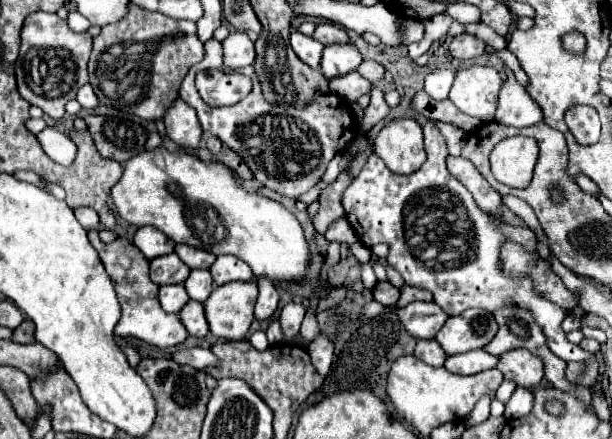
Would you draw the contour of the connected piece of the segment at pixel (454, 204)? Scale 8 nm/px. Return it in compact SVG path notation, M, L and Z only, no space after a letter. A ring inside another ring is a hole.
M429 120L423 127L423 140L424 148L427 150L427 160L417 172L409 176L397 176L385 166L385 162L377 154L371 154L361 174L343 192L345 216L353 226L359 242L365 244L367 248L385 242L389 246L387 262L403 276L407 284L427 288L433 294L435 302L449 316L457 316L473 306L495 312L495 308L499 306L519 304L533 312L537 324L543 328L543 334L547 336L551 352L557 354L561 360L585 362L593 358L591 352L585 352L577 344L571 344L567 340L561 328L567 310L535 294L531 278L525 276L521 280L511 280L503 276L503 270L499 270L499 248L503 240L511 238L527 246L527 250L535 252L535 234L529 228L499 224L479 210L469 190L449 174L445 166L449 150L434 121ZM425 188L435 188L435 190L425 190ZM435 226L441 226L443 238L473 238L471 252L463 252L465 260L459 266L433 270L425 262L415 258L415 244L427 240L427 234L435 230Z

